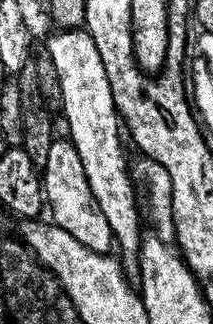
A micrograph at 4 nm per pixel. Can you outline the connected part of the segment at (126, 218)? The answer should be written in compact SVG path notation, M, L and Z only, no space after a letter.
M85 27L67 28L53 34L55 36L44 44L44 51L52 58L52 66L56 66L56 78L60 78L60 103L66 128L70 131L68 139L74 145L76 154L80 154L80 162L84 162L84 174L88 174L92 198L96 198L100 214L104 214L104 219L108 221L116 248L122 251L122 271L127 277L137 277L138 250L143 235L130 174L126 170L126 156L122 153L123 133L120 131L118 107L114 105L112 86L108 82L104 62L100 62L100 50L96 50L96 42L92 42Z

